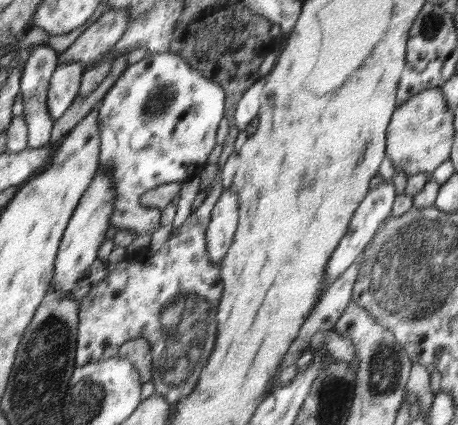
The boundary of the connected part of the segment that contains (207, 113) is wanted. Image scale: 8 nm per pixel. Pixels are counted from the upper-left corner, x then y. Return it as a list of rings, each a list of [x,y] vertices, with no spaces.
[[[177,53],[146,54],[136,64],[126,67],[98,105],[99,112],[102,112],[101,168],[113,172],[116,181],[116,206],[110,227],[118,231],[133,230],[137,236],[144,236],[160,226],[160,214],[140,206],[140,197],[161,184],[182,183],[186,178],[201,174],[216,146],[216,132],[224,118],[224,102],[228,101],[224,100],[224,90],[217,81],[198,72]]]

